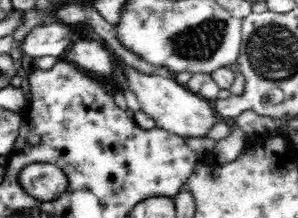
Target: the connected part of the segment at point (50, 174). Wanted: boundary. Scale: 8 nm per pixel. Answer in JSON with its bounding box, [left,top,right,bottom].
[17,162,68,201]

